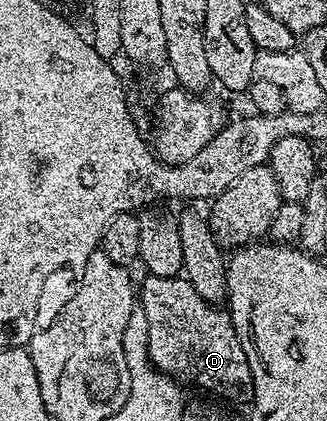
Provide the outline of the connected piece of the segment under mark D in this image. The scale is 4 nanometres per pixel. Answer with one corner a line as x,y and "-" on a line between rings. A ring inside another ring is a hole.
146,276
143,279
140,308
148,320
150,363
167,378
179,384
191,382
223,403
238,404
234,402
245,398
247,401
254,392
252,368
248,368
248,356
244,348
240,348
240,336
236,336
229,313
213,302
206,302
185,276

